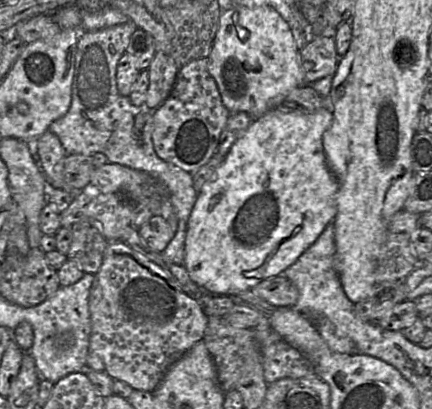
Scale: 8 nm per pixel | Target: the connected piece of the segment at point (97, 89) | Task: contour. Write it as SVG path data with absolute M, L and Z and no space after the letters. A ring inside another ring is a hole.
M129 19L126 23L98 31L80 31L71 106L63 117L50 125L49 130L59 138L68 155L93 156L96 153L103 153L107 156L109 163L144 171L159 179L168 190L168 201L178 220L186 218L188 223L198 195L193 186L192 174L162 160L156 154L152 141L153 111L147 111L141 137L136 137L134 123L137 108L130 98L122 96L117 88L118 62L126 52L130 37L136 29L137 26Z

